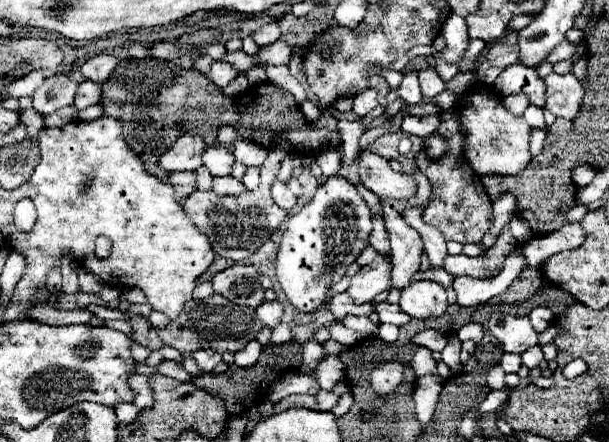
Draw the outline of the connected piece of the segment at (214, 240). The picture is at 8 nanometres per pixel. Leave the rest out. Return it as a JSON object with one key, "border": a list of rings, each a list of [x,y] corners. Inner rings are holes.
{"border":[[[268,151],[266,163],[262,167],[262,183],[256,191],[246,191],[242,195],[236,195],[236,197],[234,195],[220,197],[214,191],[194,191],[184,201],[184,211],[194,221],[194,225],[210,239],[214,253],[218,257],[230,257],[234,261],[246,261],[288,219],[288,213],[284,209],[280,209],[270,195],[272,181],[276,179],[276,173],[278,173],[284,157],[286,157],[286,153]]]}

